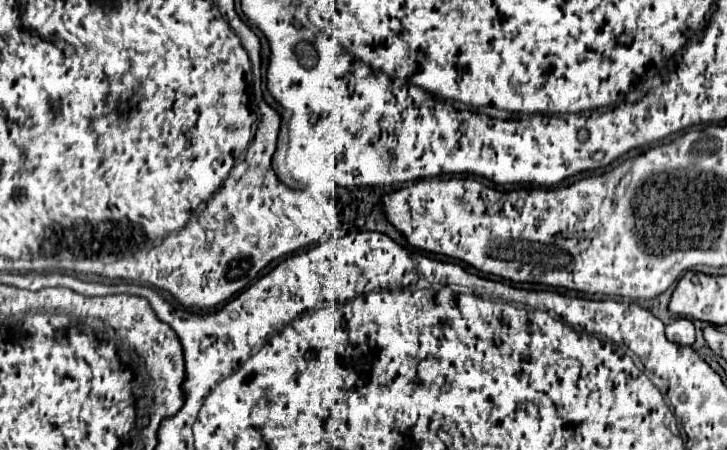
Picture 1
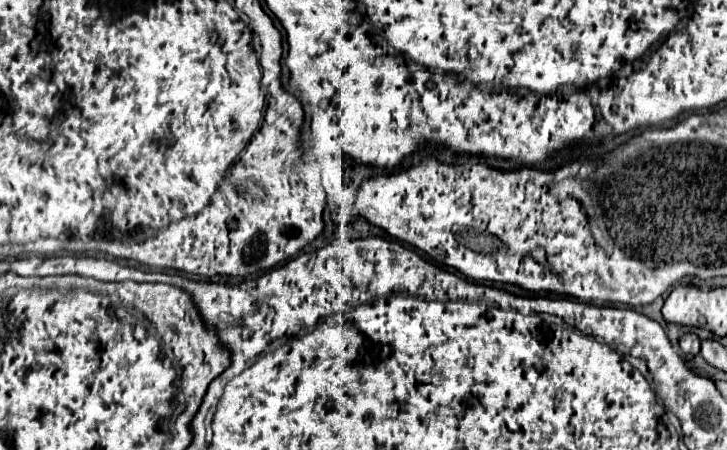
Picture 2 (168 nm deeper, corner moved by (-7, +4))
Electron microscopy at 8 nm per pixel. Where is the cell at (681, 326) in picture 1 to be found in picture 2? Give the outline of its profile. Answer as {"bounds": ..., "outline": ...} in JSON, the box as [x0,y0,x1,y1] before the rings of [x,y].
{"bounds":[679,333,701,355],"outline":[[[683,333],[679,337],[679,347],[683,353],[695,353],[697,355],[701,349],[701,339],[695,333]]]}

